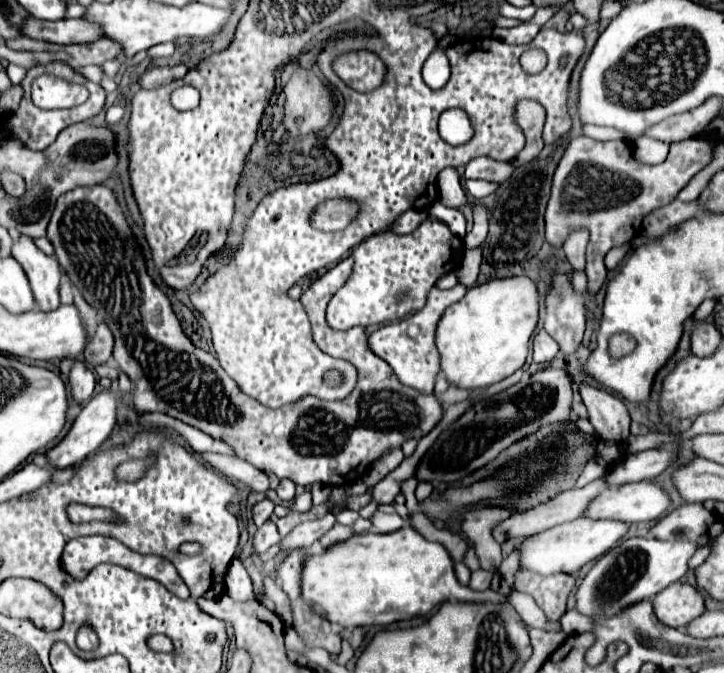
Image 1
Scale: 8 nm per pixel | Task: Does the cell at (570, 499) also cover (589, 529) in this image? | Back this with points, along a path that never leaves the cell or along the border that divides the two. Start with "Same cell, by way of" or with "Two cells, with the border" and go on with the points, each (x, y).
Two cells, with the border (519, 541), (528, 538), (529, 536), (539, 534), (539, 532), (544, 532), (549, 528), (554, 528), (559, 524), (572, 522), (573, 520), (582, 517)

